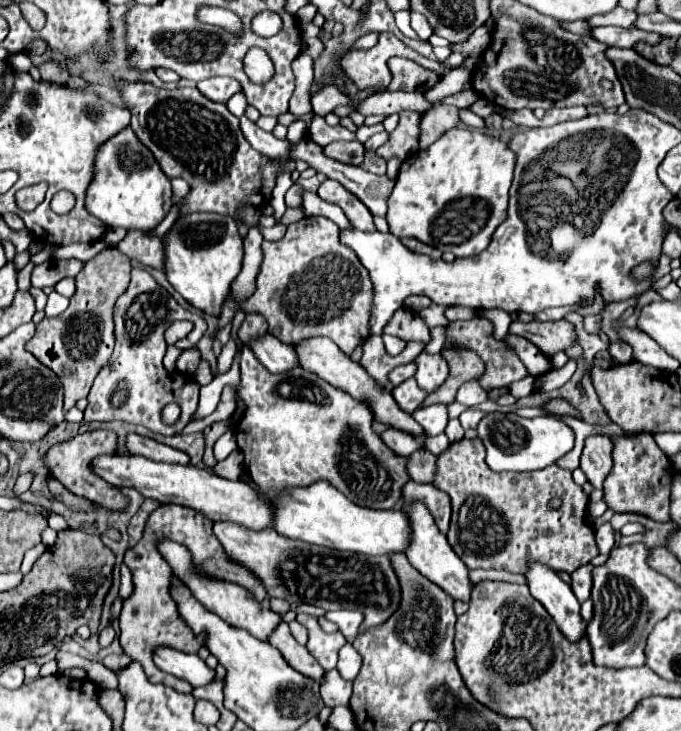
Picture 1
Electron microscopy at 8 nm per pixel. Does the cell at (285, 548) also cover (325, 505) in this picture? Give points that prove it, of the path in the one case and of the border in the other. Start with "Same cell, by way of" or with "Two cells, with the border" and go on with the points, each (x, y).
Two cells, with the border (273, 528), (283, 537), (320, 545), (327, 549), (362, 553), (363, 555), (370, 556), (387, 556)

